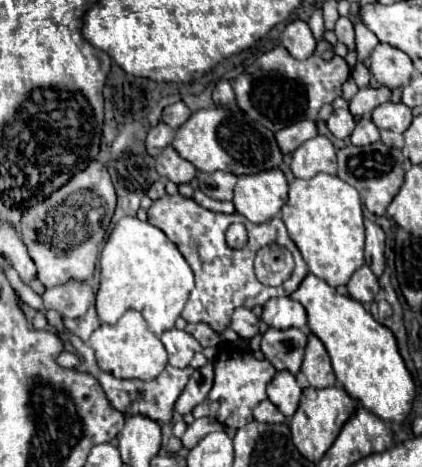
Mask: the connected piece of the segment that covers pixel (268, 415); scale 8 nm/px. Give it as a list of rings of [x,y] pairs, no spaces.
[[[263,400],[259,406],[255,406],[253,416],[255,416],[255,420],[259,420],[259,422],[267,422],[267,424],[285,422],[285,416],[279,412],[279,408],[277,408],[271,400]]]

